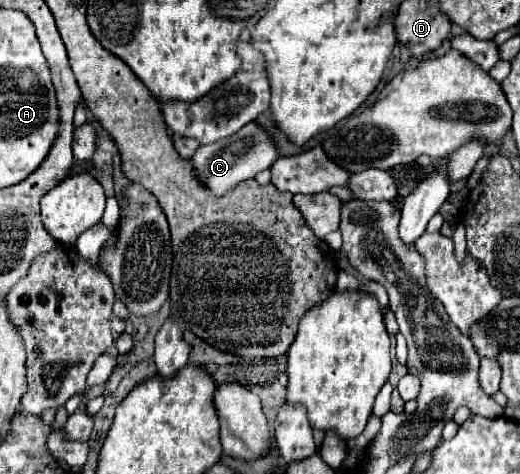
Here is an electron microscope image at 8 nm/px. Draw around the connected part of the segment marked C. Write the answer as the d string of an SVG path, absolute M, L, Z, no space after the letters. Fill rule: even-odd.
M249 123L241 131L237 131L237 135L231 135L229 139L223 139L221 143L201 145L193 153L191 163L193 163L197 179L215 197L223 197L233 187L237 187L241 181L255 177L263 169L269 169L275 163L275 159L277 159L277 151L275 151L275 145L271 143L269 135L263 129L259 129L257 123Z

